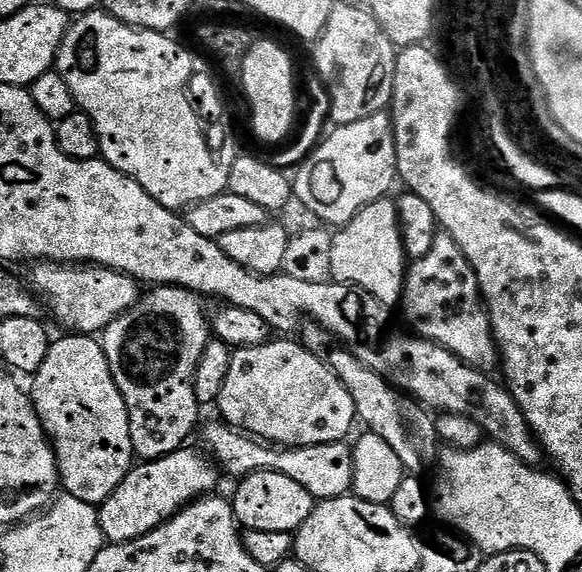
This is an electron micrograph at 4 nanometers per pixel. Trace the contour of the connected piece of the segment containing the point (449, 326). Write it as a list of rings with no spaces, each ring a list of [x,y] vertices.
[[[439,234],[433,249],[410,264],[405,284],[406,303],[407,319],[414,334],[441,344],[472,367],[491,369],[487,367],[500,362],[499,344],[495,342],[495,330],[491,327],[487,304],[483,302],[479,278],[452,235]]]

